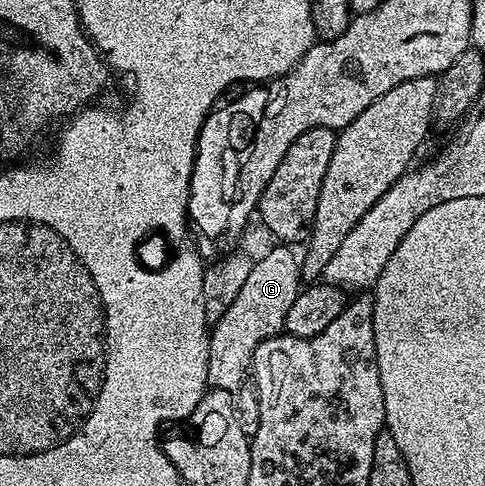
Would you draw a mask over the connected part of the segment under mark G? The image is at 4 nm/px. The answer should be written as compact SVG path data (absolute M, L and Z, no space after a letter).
M276 246L265 254L261 260L257 259L252 265L250 274L242 282L242 290L238 290L238 298L230 302L230 310L222 314L222 318L214 321L210 328L208 338L208 387L217 388L223 392L234 394L243 386L243 382L249 379L254 350L262 342L266 342L272 336L281 335L284 332L286 314L290 306L294 306L294 298L302 290L302 277L300 275L300 260L291 247Z

